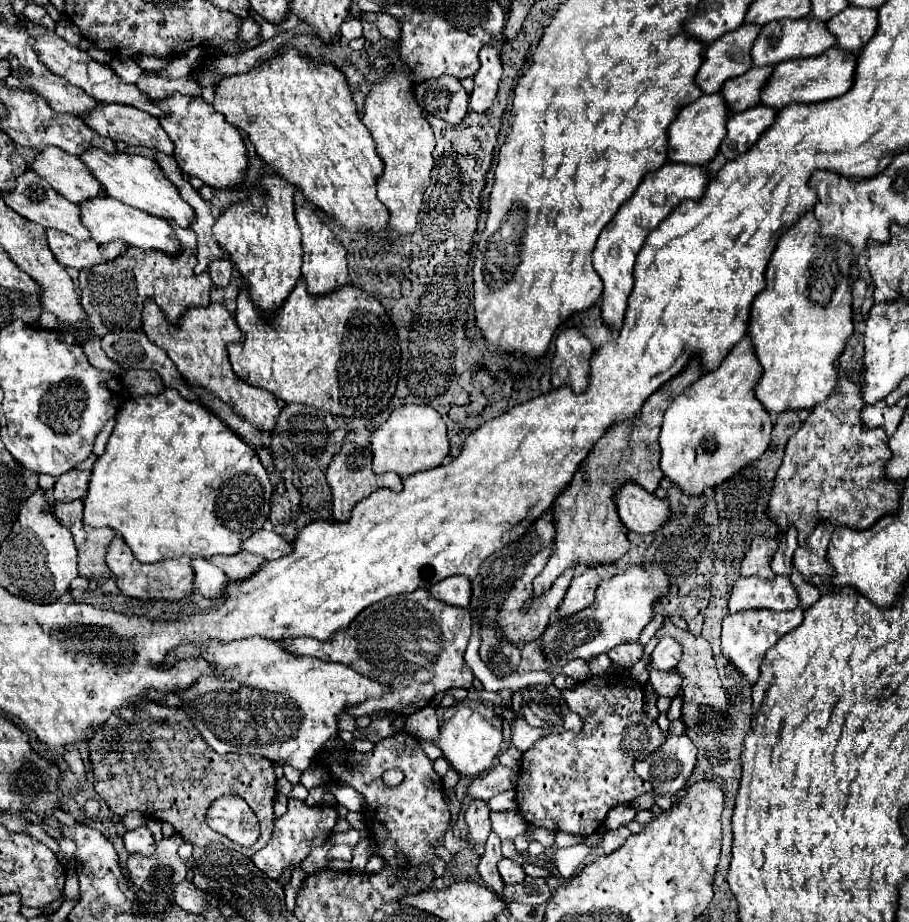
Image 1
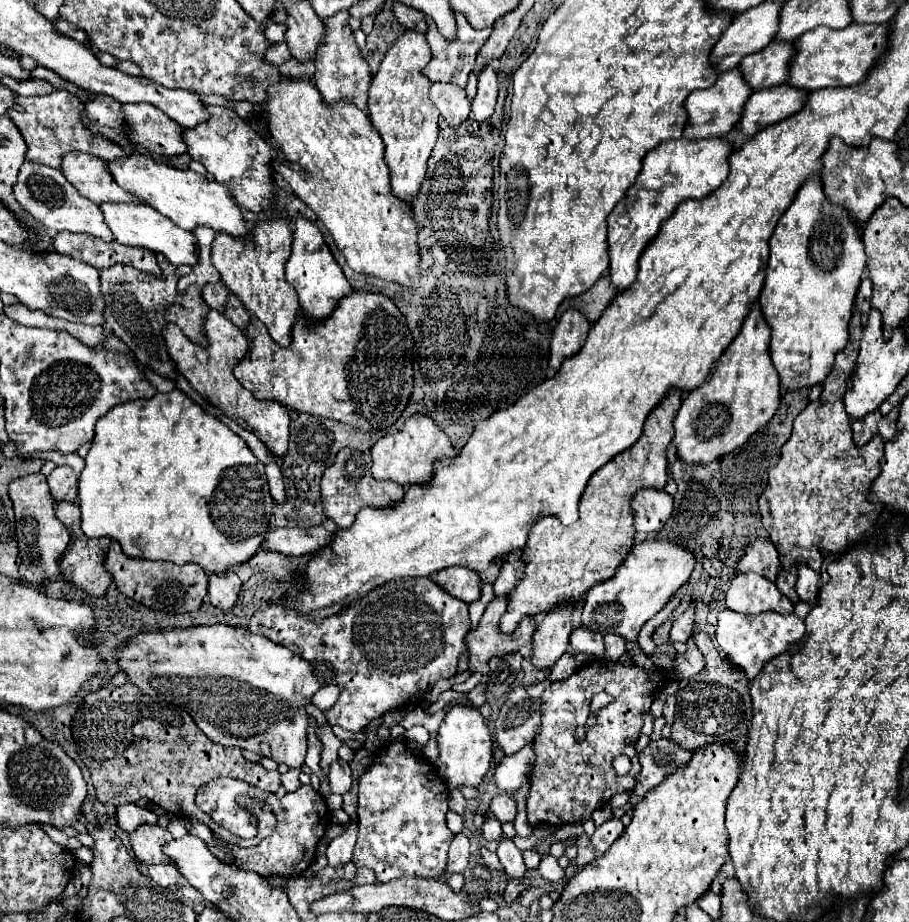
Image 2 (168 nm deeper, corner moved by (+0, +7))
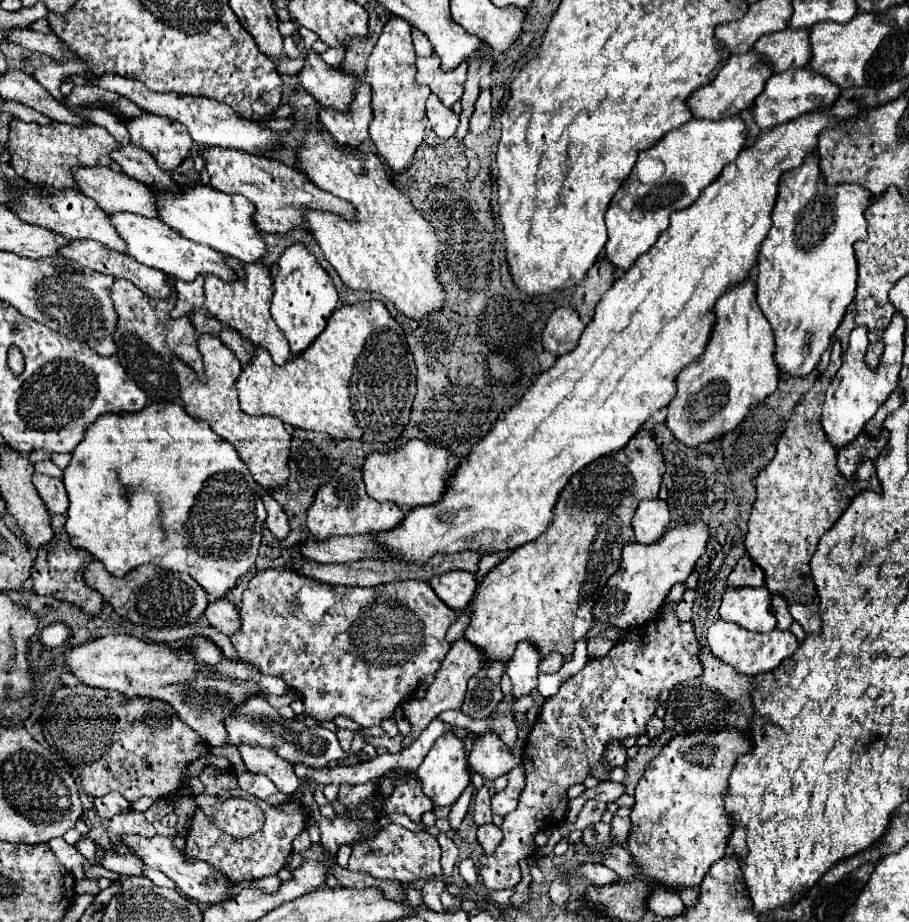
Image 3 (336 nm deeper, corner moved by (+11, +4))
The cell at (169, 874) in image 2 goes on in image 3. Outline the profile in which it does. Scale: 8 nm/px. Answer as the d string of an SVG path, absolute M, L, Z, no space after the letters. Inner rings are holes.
M106 852L100 864L120 876L136 876L136 874L142 876L146 868L136 854L120 854L120 852Z

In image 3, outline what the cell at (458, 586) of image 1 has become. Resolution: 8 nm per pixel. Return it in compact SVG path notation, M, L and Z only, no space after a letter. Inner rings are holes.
M446 572L440 576L432 576L428 584L436 592L436 596L456 612L462 612L470 604L478 586L472 572Z

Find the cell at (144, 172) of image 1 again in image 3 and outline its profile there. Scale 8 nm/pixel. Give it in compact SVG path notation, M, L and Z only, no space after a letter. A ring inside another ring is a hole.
M148 184L148 188L156 196L158 218L172 226L180 236L194 240L198 244L206 244L226 256L258 262L266 256L264 240L252 222L252 204L240 194L226 194L212 186L182 186L178 190L156 190L156 186Z

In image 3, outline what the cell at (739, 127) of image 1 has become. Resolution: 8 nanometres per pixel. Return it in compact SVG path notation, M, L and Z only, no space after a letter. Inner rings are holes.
M796 68L790 72L782 72L782 74L772 74L766 80L766 86L760 92L760 96L754 100L750 112L752 112L758 128L766 130L766 128L772 128L776 124L794 120L806 112L816 110L816 108L832 106L838 96L840 96L840 88L836 84L828 82L822 74L816 74L810 68Z

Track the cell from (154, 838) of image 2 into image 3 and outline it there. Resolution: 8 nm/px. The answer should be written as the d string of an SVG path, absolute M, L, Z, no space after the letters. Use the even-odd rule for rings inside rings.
M132 808L128 812L122 812L122 814L116 814L110 822L108 822L108 836L112 840L114 846L118 846L120 852L126 852L126 844L122 840L124 834L142 834L142 836L148 836L152 838L156 834L154 826L146 822L144 814L140 812L134 812Z

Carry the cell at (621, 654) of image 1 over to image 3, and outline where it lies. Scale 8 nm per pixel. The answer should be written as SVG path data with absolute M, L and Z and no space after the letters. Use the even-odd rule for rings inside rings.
M596 636L596 638L590 638L588 640L588 658L600 658L600 656L606 656L610 650L612 650L612 642L608 638L602 638L602 636Z

